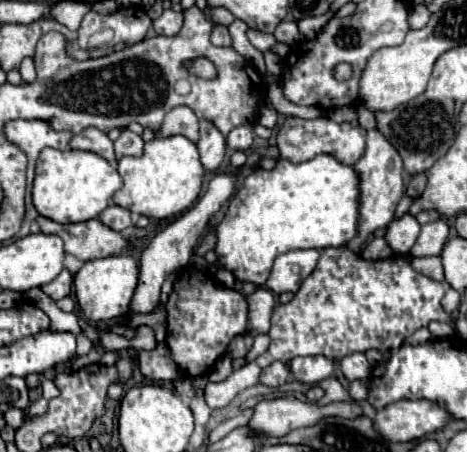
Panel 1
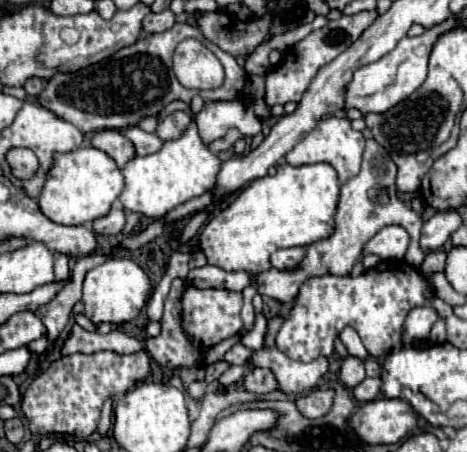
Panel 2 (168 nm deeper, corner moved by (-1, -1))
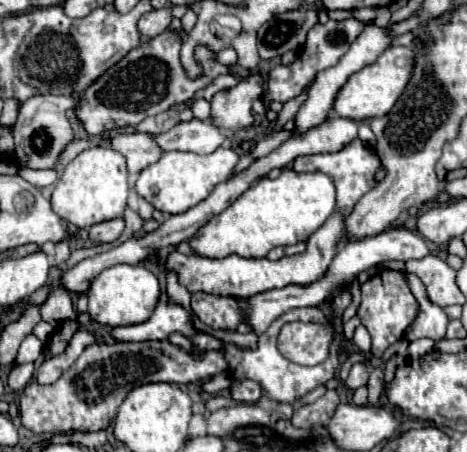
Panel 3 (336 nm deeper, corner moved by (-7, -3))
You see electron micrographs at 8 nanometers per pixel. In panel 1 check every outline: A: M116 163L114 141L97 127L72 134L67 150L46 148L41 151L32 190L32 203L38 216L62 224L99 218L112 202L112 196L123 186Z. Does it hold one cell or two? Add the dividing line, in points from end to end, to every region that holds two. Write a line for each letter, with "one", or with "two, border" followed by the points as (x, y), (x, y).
A: two, border (68, 148), (90, 150), (115, 163)

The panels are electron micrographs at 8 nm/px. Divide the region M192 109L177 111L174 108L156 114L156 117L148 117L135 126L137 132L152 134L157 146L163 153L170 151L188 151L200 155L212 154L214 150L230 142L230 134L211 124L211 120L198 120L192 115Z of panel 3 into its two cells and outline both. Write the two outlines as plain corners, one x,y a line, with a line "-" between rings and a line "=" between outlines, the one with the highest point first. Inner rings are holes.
169,108
164,113
156,114
156,117
145,118
143,122
140,122
140,125
135,126
135,130
152,135
164,134
164,132
168,132
168,130
174,128
176,124
180,124
180,122
193,120
194,116
192,114
191,108
182,111
=
193,118
180,122
164,134
153,135
157,146
163,153
188,151
200,155
212,154
214,150
230,142
230,134
206,121

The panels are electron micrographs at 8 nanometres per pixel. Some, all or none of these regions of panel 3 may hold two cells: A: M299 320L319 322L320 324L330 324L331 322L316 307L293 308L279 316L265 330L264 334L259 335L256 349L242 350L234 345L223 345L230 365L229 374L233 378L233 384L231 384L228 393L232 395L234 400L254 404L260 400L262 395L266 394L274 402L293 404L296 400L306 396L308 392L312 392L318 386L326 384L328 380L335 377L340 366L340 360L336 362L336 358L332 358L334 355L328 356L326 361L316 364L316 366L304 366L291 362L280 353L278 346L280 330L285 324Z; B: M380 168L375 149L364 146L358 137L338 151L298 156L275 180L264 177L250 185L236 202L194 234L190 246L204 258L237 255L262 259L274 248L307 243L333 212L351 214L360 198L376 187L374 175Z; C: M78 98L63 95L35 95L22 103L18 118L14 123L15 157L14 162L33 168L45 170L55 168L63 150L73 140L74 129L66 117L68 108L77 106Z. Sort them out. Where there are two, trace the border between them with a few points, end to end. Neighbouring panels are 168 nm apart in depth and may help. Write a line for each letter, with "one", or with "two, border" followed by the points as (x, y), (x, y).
A: two, border (233, 381), (247, 378), (253, 379), (262, 387), (265, 393)
B: two, border (289, 166), (299, 172), (323, 171), (333, 182), (337, 210)
C: one

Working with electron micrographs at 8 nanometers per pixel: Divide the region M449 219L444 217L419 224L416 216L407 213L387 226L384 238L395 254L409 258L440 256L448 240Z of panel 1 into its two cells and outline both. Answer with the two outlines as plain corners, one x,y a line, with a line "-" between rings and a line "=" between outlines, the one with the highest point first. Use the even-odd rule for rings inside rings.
407,213
389,223
384,238
395,254
409,257
421,227
422,224
419,224
416,216
=
444,217
422,224
419,237
413,244
409,258
440,256
443,252
443,246
448,240
450,225
449,219

